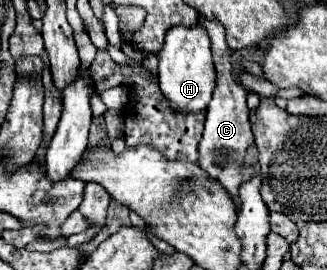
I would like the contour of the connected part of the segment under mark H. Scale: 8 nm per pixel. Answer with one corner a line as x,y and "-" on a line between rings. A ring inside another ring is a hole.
200,23
192,27
170,27
170,31
166,33
164,47
158,53
158,79
164,97
176,111
194,113
204,111
208,107
216,83
216,69
210,53
210,37
206,35
206,29

